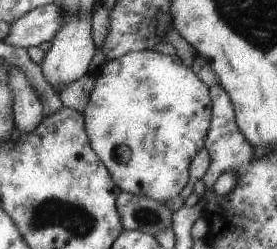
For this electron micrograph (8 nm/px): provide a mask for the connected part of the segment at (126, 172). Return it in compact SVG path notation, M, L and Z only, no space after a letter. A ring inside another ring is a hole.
M153 50L131 51L105 62L94 73L94 80L93 89L81 112L85 135L91 150L105 165L117 188L132 195L165 201L186 193L191 159L204 148L209 128L209 87L177 56L162 55Z

